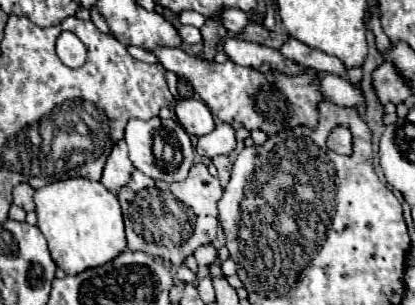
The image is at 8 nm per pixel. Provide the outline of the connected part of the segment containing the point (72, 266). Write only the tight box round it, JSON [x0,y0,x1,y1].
[34,178,126,274]

